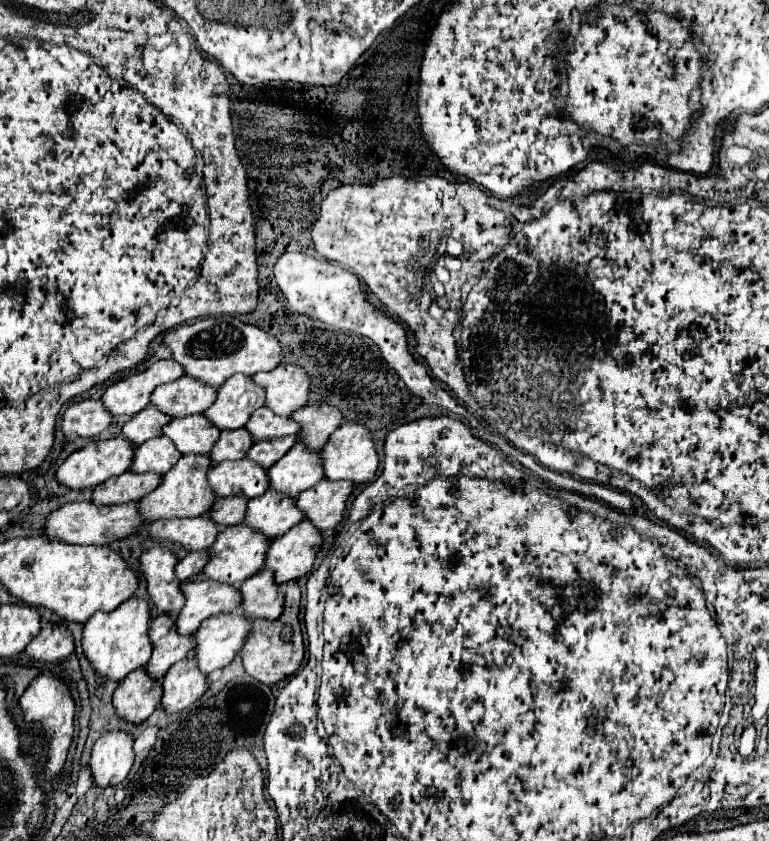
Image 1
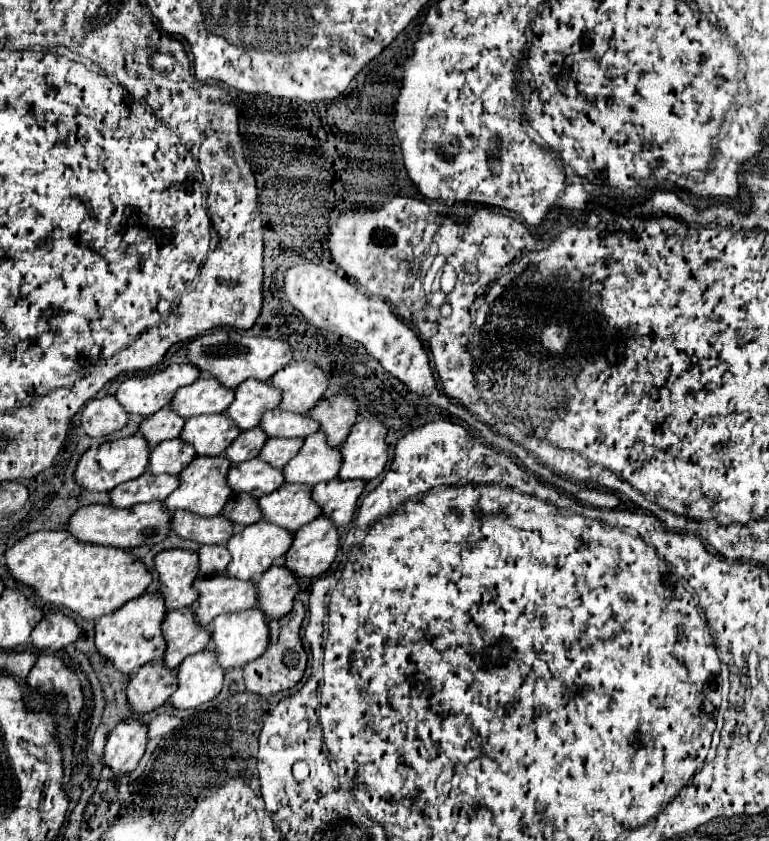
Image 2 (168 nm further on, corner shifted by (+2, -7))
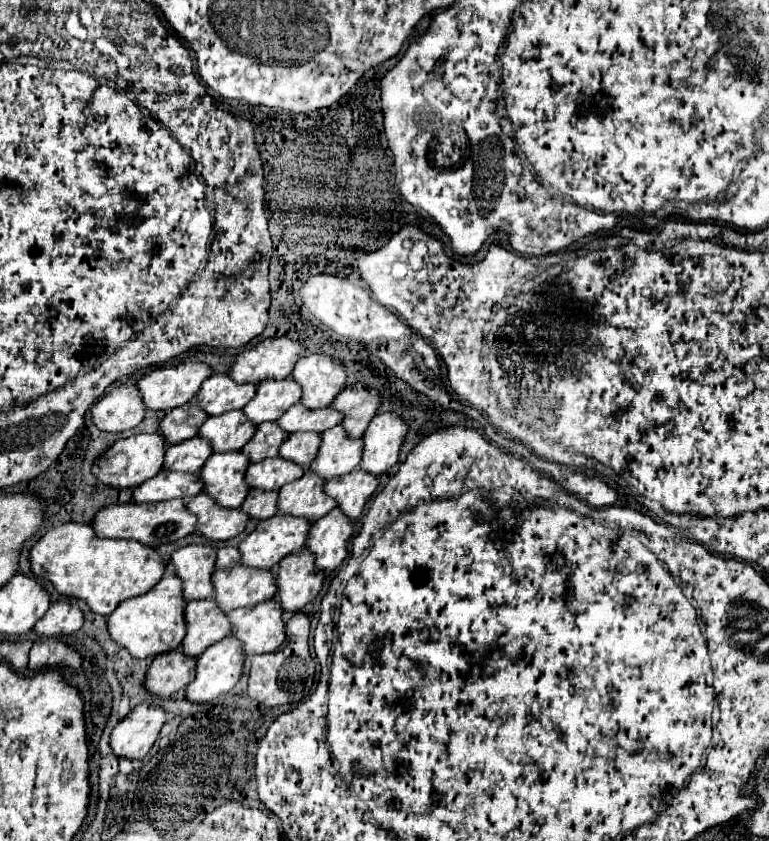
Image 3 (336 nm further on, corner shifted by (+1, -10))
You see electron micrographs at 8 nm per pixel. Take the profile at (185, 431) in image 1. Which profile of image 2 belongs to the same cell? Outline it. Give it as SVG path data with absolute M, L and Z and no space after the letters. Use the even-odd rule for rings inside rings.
M200 415L200 417L190 417L180 433L182 443L192 445L198 455L222 455L226 447L238 437L238 427L224 415Z

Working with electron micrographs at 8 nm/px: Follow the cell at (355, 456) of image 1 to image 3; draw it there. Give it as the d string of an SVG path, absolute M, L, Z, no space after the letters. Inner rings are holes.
M395 412L377 414L363 436L365 452L361 468L377 476L385 474L399 460L399 448L407 432L409 426L403 422L399 414Z

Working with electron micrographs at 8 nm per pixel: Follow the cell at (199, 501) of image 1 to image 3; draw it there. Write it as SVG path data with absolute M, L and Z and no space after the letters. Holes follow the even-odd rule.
M217 452L213 454L207 464L201 470L205 488L203 492L209 494L213 500L217 500L223 508L239 508L245 500L245 494L249 492L249 484L245 482L245 470L251 464L251 460L243 452Z

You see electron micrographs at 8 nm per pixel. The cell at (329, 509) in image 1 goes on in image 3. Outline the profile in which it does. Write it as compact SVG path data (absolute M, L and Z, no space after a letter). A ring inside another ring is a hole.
M353 470L345 476L333 478L325 484L325 492L337 500L337 506L351 518L357 520L373 496L373 492L379 488L379 476L373 476L365 470Z

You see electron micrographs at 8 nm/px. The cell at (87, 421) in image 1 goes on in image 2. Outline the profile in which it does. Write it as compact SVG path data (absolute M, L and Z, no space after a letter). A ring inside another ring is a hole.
M96 397L90 399L82 411L80 425L88 437L104 437L122 429L128 421L128 413L116 401L116 397Z

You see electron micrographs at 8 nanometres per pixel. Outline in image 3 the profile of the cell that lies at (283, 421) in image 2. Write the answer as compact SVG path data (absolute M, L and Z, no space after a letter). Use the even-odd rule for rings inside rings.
M301 404L291 406L279 420L277 424L287 430L289 434L293 432L301 432L301 430L309 430L309 432L325 432L337 424L341 424L343 414L339 410L333 408L317 408L317 410L309 410Z

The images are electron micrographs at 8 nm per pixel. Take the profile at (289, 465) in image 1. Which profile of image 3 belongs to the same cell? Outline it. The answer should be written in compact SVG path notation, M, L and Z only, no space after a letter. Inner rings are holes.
M339 424L323 432L319 454L309 468L321 474L323 478L331 480L335 476L345 476L351 470L355 470L361 462L361 454L363 454L363 440L349 438L345 428Z

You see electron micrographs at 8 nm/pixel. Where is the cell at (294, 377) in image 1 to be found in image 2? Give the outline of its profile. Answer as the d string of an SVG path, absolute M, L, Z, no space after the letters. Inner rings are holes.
M292 361L288 367L272 375L268 383L282 391L278 409L298 415L308 413L322 399L328 387L326 375L312 361Z

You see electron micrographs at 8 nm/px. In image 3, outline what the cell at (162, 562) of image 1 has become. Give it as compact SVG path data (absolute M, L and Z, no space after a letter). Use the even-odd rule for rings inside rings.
M189 544L189 546L183 546L173 552L171 566L175 568L175 574L183 582L183 596L187 602L213 596L211 576L215 572L215 560L217 560L217 550L211 544Z

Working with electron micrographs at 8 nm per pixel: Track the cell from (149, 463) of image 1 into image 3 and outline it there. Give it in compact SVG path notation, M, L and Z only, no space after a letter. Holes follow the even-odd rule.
M201 436L169 446L165 454L165 468L175 472L199 472L205 460L213 454L209 442Z

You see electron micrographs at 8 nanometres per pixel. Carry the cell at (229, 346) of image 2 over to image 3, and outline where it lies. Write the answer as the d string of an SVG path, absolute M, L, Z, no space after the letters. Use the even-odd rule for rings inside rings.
M267 338L237 356L229 376L239 384L257 384L267 378L289 378L293 366L305 356L305 346L291 338Z

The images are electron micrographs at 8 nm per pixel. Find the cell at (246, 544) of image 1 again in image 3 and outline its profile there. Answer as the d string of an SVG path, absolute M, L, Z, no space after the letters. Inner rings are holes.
M275 514L273 518L267 518L263 522L257 524L257 528L239 544L241 550L241 562L245 566L253 566L253 568L275 568L287 554L291 552L299 552L305 542L307 542L307 534L309 534L309 520L305 518L293 518L287 514Z

